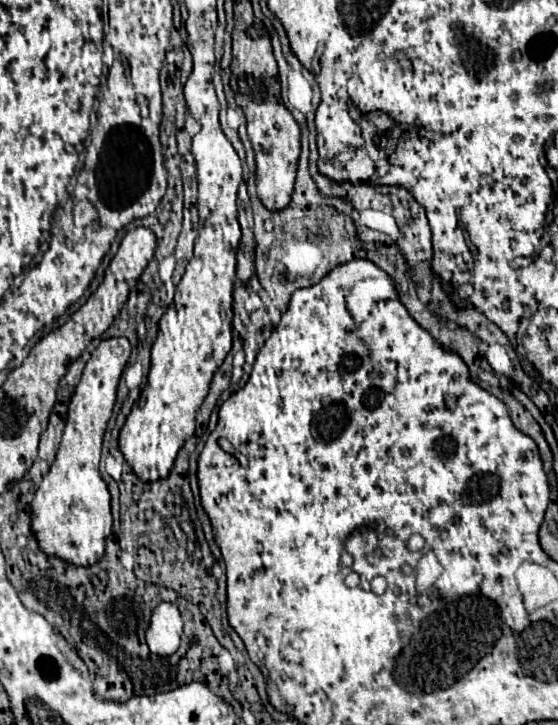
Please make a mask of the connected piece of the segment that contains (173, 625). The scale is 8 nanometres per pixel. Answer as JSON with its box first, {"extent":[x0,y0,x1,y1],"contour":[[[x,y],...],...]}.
{"extent":[146,602,182,656],"contour":[[[162,602],[150,620],[150,628],[146,630],[146,642],[150,652],[158,656],[170,656],[178,650],[182,636],[182,618],[174,604]]]}

